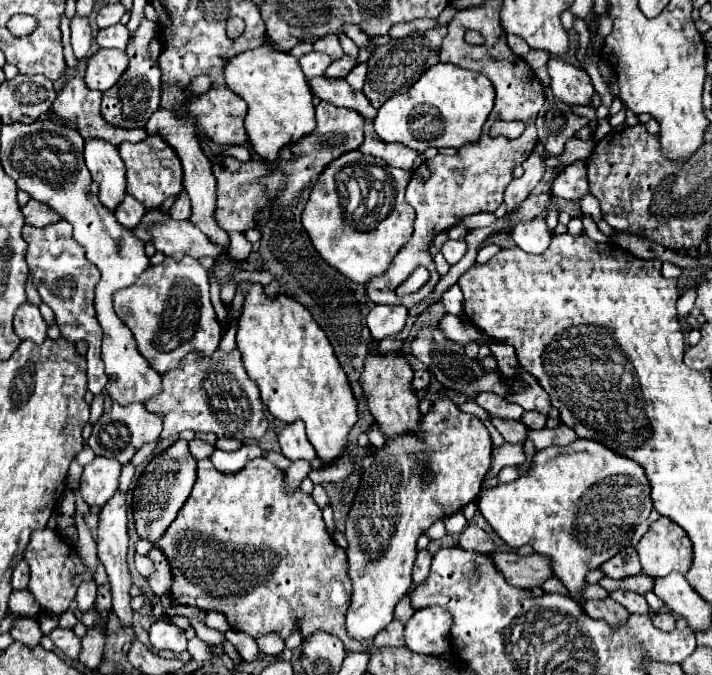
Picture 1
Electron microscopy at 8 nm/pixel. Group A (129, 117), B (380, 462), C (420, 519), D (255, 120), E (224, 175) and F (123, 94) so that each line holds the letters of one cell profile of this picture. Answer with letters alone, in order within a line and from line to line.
A F
B C
D
E

